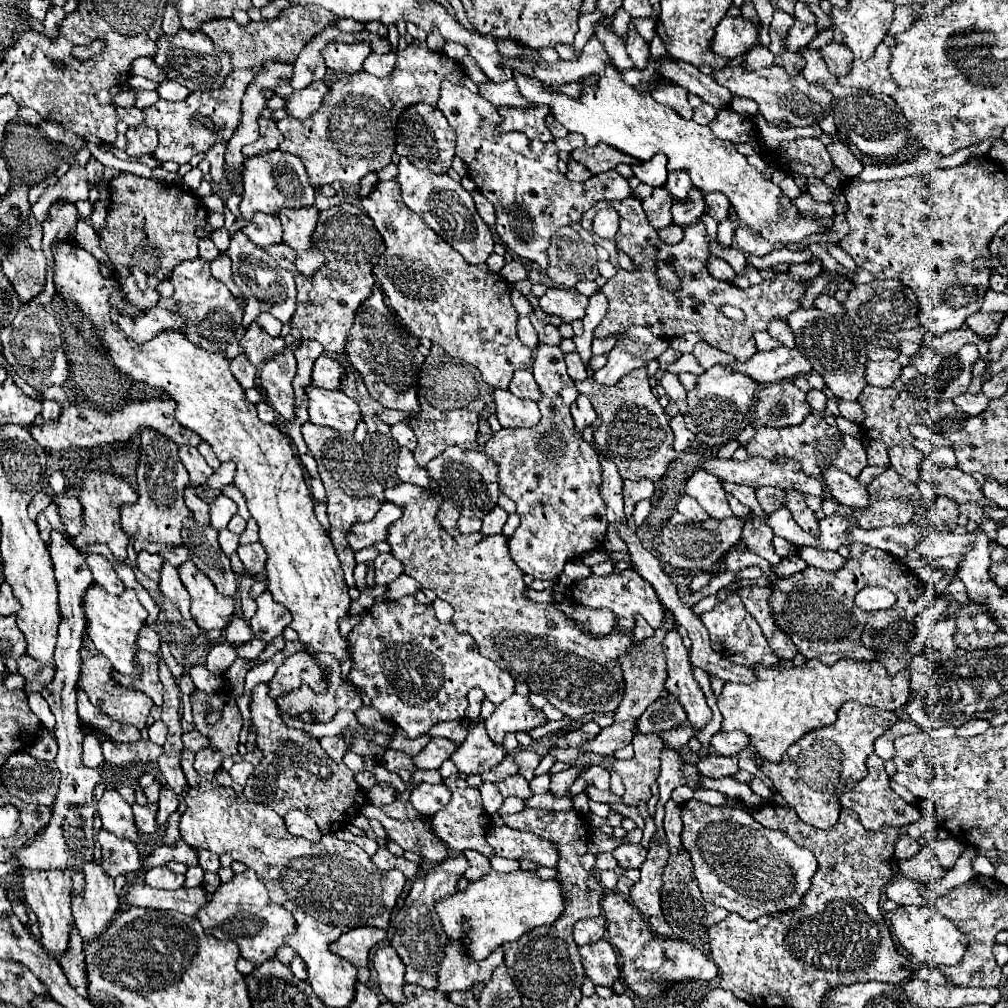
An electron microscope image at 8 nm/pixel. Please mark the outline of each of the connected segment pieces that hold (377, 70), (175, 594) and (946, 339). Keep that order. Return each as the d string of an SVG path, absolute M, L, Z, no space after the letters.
M370 53L364 65L364 71L374 75L374 77L386 77L388 73L392 73L394 65L396 65L397 55L388 53L388 55L378 55L378 53Z
M168 561L162 563L158 587L160 587L160 591L166 597L170 597L180 607L180 613L184 613L184 617L190 617L190 611L188 611L188 607L190 607L190 595L188 595L186 587L182 585L176 567L172 567Z
M956 329L956 331L950 331L942 337L928 337L928 347L930 349L936 349L940 353L948 353L948 351L958 351L964 343L974 343L978 349L980 349L980 357L986 357L988 355L988 341L980 335L976 335L974 331L970 329Z

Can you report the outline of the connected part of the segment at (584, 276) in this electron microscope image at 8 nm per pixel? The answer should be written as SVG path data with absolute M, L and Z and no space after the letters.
M560 227L548 247L550 267L546 275L566 287L574 289L578 281L594 281L600 277L598 257L594 245L586 243L572 227Z

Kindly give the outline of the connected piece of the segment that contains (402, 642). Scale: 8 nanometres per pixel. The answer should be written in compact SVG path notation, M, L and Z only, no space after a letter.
M404 595L400 599L374 605L364 615L366 617L362 619L362 623L348 633L354 665L350 671L350 679L358 687L362 687L372 699L372 705L390 723L404 729L408 737L416 739L428 733L428 729L436 723L464 719L466 693L472 687L480 687L494 705L500 705L506 697L514 693L514 679L510 677L510 673L502 671L498 665L486 659L470 635L458 633L452 623L440 623L434 617L434 609L420 605L414 595Z

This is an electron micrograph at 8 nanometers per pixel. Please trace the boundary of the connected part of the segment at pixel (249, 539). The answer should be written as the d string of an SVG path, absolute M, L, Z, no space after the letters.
M248 519L246 531L240 535L240 543L256 543L258 541L258 525L254 519Z

